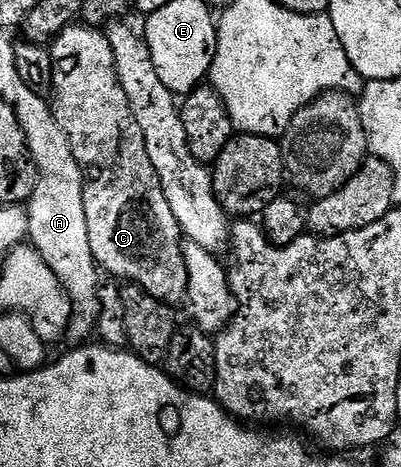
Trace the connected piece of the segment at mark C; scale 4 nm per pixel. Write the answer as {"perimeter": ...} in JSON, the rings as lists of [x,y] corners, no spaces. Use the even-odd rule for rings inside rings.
{"perimeter":[[[90,25],[66,27],[60,35],[50,40],[53,57],[53,110],[55,120],[63,127],[79,168],[83,171],[83,200],[85,201],[85,225],[89,225],[89,249],[96,264],[109,271],[116,279],[145,289],[153,297],[172,305],[182,304],[187,297],[189,273],[185,269],[183,245],[185,236],[179,228],[169,201],[161,189],[157,169],[149,161],[149,149],[145,149],[145,137],[133,109],[121,89],[113,49],[107,40],[106,30]]]}

